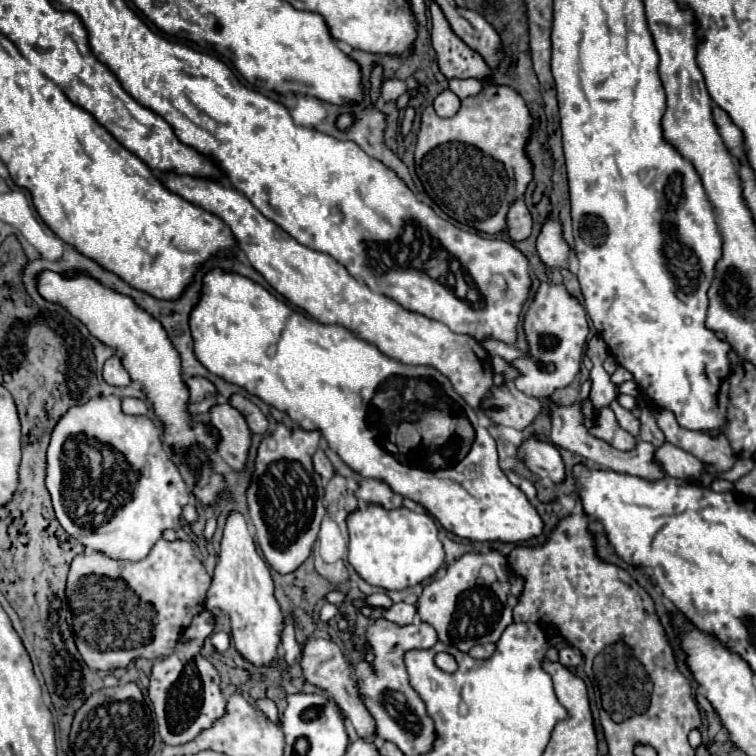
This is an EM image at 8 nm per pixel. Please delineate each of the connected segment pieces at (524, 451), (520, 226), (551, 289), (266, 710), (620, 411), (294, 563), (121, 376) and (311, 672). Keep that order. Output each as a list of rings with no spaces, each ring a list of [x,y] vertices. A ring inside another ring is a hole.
[[[533,436],[519,446],[519,456],[537,476],[543,476],[545,470],[545,476],[549,476],[555,484],[561,484],[565,480],[565,464],[553,444],[541,442],[537,436]]]
[[[517,198],[507,214],[507,226],[509,226],[509,236],[511,240],[525,240],[531,234],[531,214],[523,202],[523,198]]]
[[[543,282],[535,294],[535,300],[525,316],[525,334],[529,340],[529,354],[531,358],[519,358],[513,362],[515,368],[519,368],[521,376],[515,380],[515,386],[535,398],[549,398],[557,388],[563,388],[573,382],[575,374],[581,368],[581,356],[587,340],[587,314],[581,302],[567,292],[563,284],[547,284]],[[535,362],[553,362],[555,372],[541,370]]]
[[[259,700],[257,702],[257,706],[259,706],[259,710],[273,722],[273,724],[281,724],[279,722],[279,714],[277,714],[277,708],[275,708],[275,704],[271,702],[271,700]]]
[[[611,402],[611,408],[613,408],[613,412],[615,412],[615,416],[617,416],[619,424],[639,440],[639,428],[641,428],[639,414],[637,414],[635,410],[627,410],[627,408],[619,406],[617,402]]]
[[[277,424],[257,448],[255,470],[247,488],[249,520],[255,528],[265,562],[279,574],[295,572],[309,558],[321,520],[327,514],[323,506],[323,480],[311,464],[319,440],[319,432],[305,432],[301,428],[289,430],[283,424]]]
[[[113,354],[113,356],[105,362],[105,366],[103,366],[103,378],[105,378],[105,382],[111,384],[111,386],[129,386],[129,384],[131,384],[129,372],[123,368],[119,354]]]
[[[309,638],[305,642],[305,646],[301,648],[301,660],[299,660],[301,668],[303,668],[303,674],[305,678],[327,690],[331,694],[331,698],[337,702],[337,706],[347,714],[347,718],[353,722],[357,734],[361,738],[373,738],[375,736],[375,722],[371,720],[371,714],[367,712],[365,704],[359,700],[359,694],[357,694],[357,684],[353,680],[353,674],[349,670],[349,664],[347,660],[343,658],[343,652],[339,650],[337,644],[333,644],[331,640],[325,640],[325,638]]]

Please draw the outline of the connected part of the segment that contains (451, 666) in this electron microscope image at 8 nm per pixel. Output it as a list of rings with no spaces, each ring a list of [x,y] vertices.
[[[439,652],[439,654],[435,656],[435,664],[437,664],[441,670],[445,670],[445,672],[455,672],[455,668],[457,668],[455,658],[453,658],[451,654],[447,654],[447,652]]]

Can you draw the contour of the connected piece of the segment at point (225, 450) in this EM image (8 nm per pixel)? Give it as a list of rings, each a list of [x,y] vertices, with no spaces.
[[[215,404],[209,410],[207,424],[217,434],[217,454],[233,468],[243,470],[247,450],[251,446],[251,432],[243,416],[231,404]]]

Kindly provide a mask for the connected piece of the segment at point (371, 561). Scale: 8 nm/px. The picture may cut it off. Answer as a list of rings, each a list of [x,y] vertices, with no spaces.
[[[365,506],[347,518],[349,526],[349,564],[369,584],[385,590],[405,590],[429,580],[445,562],[443,544],[437,538],[437,526],[429,514],[417,514],[407,508],[385,510]]]

